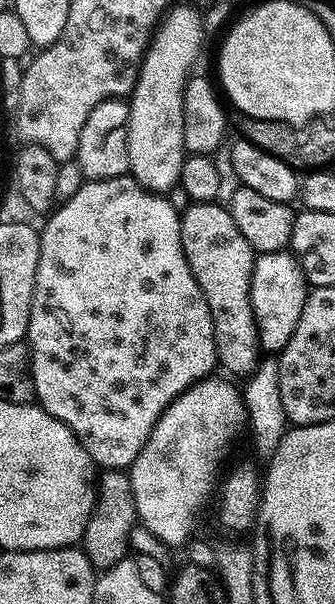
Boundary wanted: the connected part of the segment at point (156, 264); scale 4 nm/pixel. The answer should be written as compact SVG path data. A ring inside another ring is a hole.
M129 175L86 181L76 191L76 195L65 198L45 218L46 226L40 229L40 263L36 267L36 287L32 295L32 311L28 319L28 331L24 341L30 350L30 374L34 380L34 396L37 404L47 409L60 423L67 425L78 437L78 442L88 451L95 466L103 470L129 470L136 455L148 443L156 423L170 404L185 389L190 389L198 381L215 372L218 365L216 355L216 339L212 327L212 311L208 311L208 303L204 299L204 291L196 283L192 271L188 267L188 259L184 255L180 227L182 219L179 210L174 210L171 198L166 195L151 193L136 178Z

